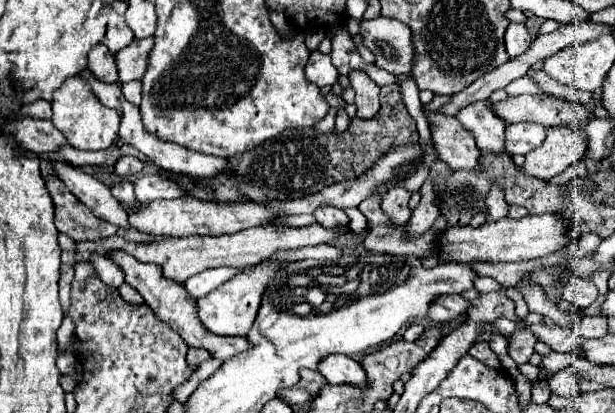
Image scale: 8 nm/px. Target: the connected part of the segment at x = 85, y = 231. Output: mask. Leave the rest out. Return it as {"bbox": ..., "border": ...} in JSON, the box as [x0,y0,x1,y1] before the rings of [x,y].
{"bbox":[46,175,116,241],"border":[[[54,175],[46,179],[46,187],[52,195],[56,209],[56,229],[78,241],[100,241],[116,235],[116,227],[98,219],[84,203],[80,203],[68,187]]]}

